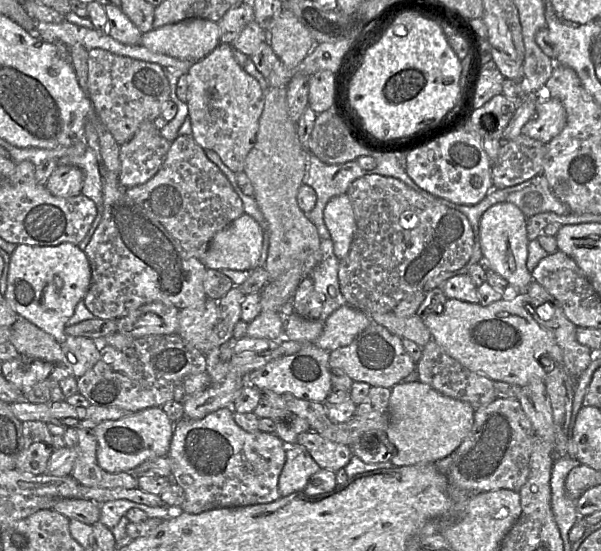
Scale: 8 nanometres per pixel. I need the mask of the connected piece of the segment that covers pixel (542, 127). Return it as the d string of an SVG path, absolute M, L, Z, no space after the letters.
M538 93L535 115L523 126L521 134L547 144L559 135L567 122L567 113L558 99Z

